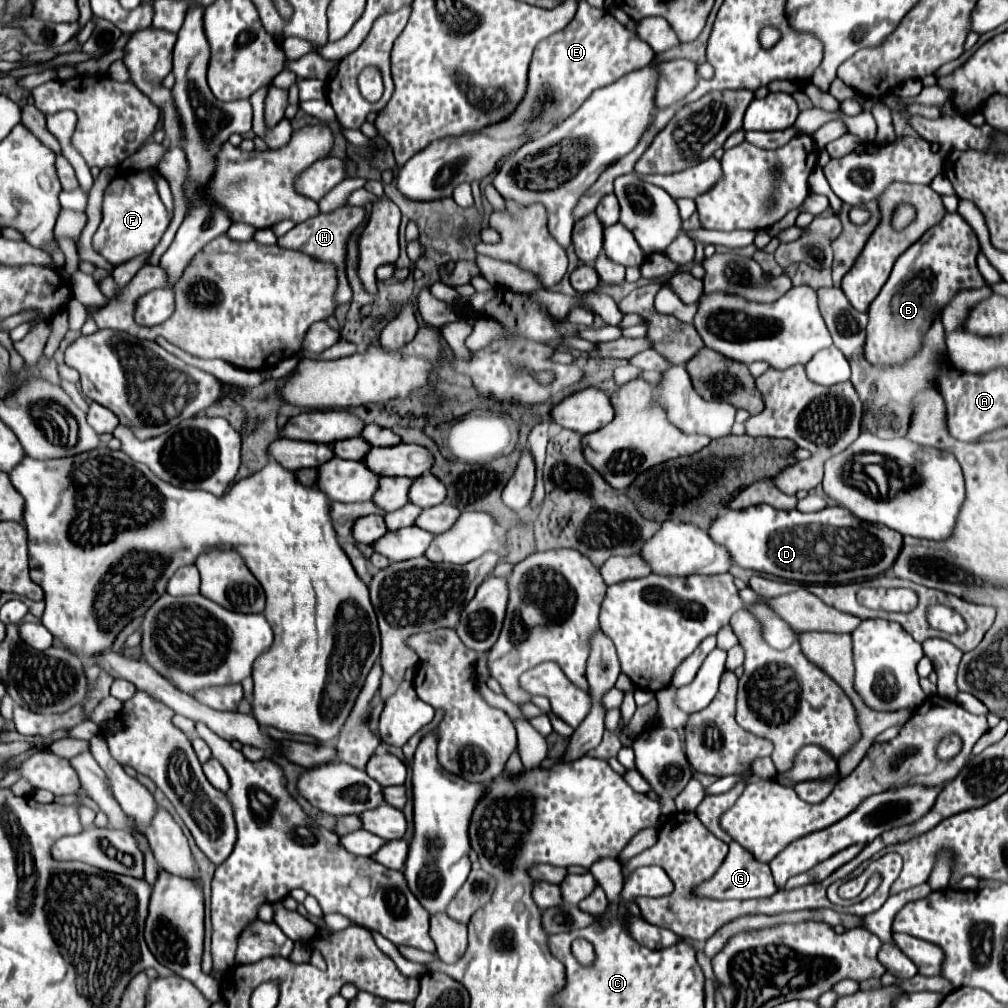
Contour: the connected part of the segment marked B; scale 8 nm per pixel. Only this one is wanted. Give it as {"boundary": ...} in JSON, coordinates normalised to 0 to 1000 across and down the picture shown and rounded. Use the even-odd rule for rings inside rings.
{"boundary":[[[951,211],[938,215],[922,227],[888,259],[888,265],[874,291],[862,305],[858,354],[864,360],[892,360],[906,354],[912,336],[924,322],[926,313],[938,305],[938,299],[955,285],[975,285],[977,279],[969,269],[971,241],[961,221]]]}

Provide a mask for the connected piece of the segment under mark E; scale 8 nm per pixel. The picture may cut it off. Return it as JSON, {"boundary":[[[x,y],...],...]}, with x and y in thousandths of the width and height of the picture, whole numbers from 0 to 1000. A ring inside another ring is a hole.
{"boundary":[[[576,1],[568,21],[559,31],[549,33],[531,47],[525,66],[525,88],[521,100],[513,106],[513,112],[505,116],[505,120],[489,124],[489,128],[469,132],[469,136],[457,136],[457,140],[434,140],[434,144],[426,144],[426,148],[412,152],[396,168],[396,191],[406,199],[434,199],[447,195],[455,182],[483,176],[499,154],[513,150],[525,138],[541,134],[570,112],[590,88],[642,66],[648,57],[648,49],[622,31],[602,9],[590,9],[582,1]]]}

